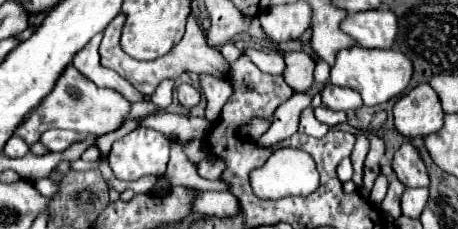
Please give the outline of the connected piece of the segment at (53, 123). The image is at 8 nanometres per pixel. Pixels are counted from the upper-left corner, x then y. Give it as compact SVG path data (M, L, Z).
M68 65L58 77L54 89L40 101L40 105L20 123L16 133L28 143L36 143L48 129L72 129L82 135L106 135L116 131L128 117L132 103L114 89L98 87L86 79L74 65Z

